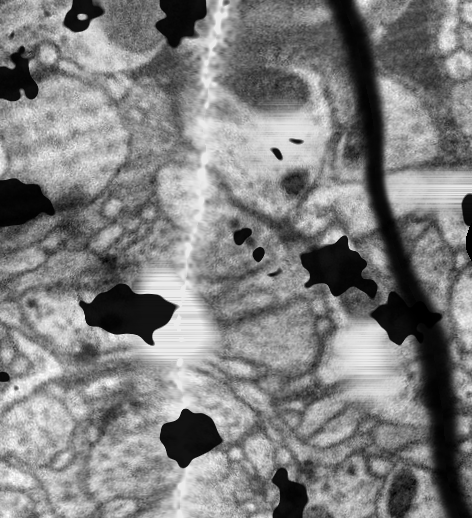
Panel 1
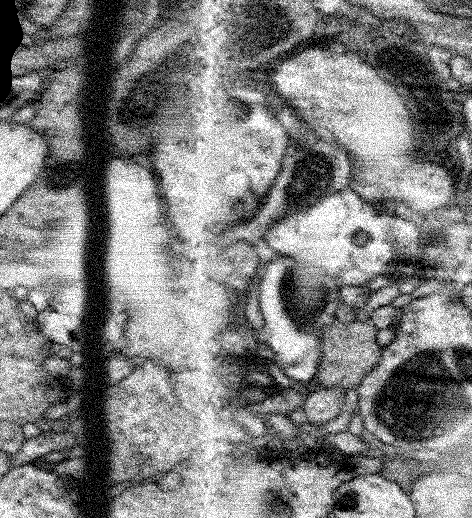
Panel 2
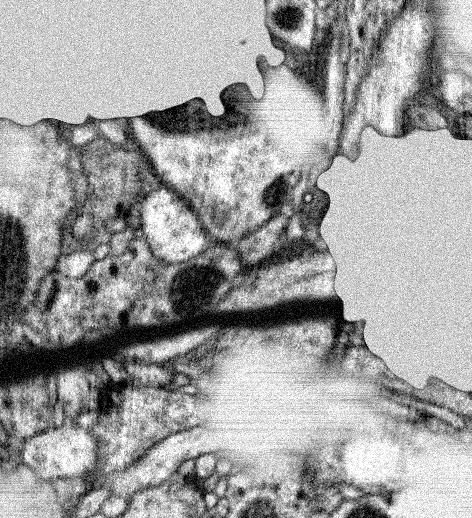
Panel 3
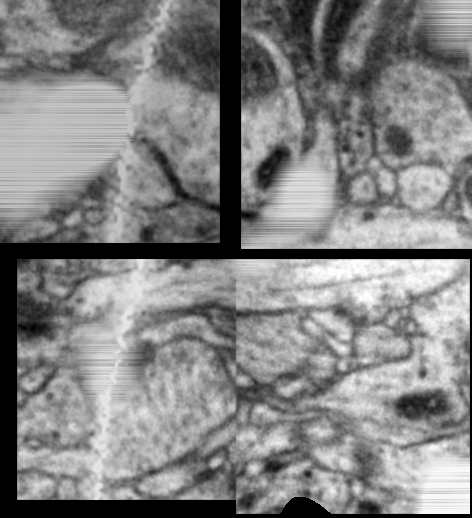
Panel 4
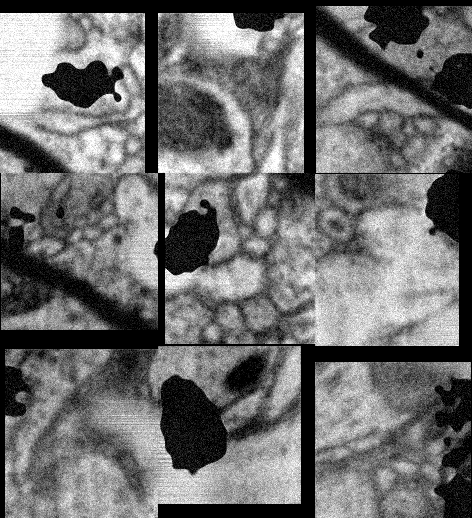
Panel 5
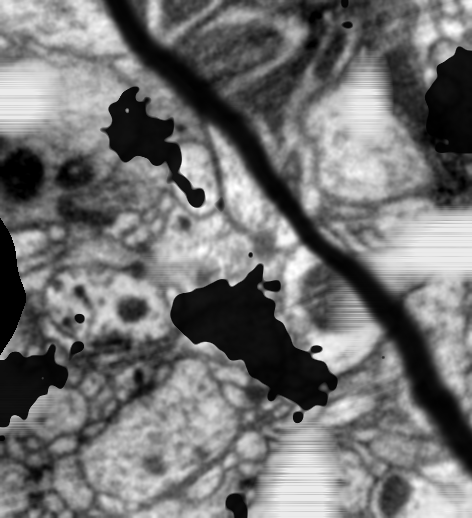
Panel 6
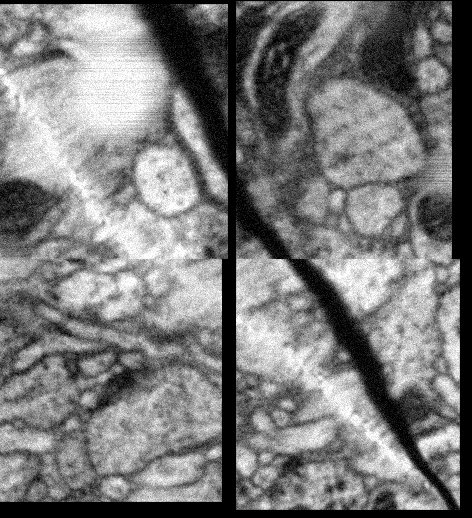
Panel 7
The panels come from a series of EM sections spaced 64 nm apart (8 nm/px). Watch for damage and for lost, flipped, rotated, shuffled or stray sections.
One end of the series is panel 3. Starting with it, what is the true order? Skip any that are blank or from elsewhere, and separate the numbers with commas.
3, 5, 4, 7, 1, 6, 2

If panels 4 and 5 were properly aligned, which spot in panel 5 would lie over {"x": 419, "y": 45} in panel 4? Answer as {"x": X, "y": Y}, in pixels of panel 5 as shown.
{"x": 82, "y": 432}

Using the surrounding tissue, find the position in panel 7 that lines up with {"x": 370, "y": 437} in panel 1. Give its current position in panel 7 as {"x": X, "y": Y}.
{"x": 359, "y": 441}

